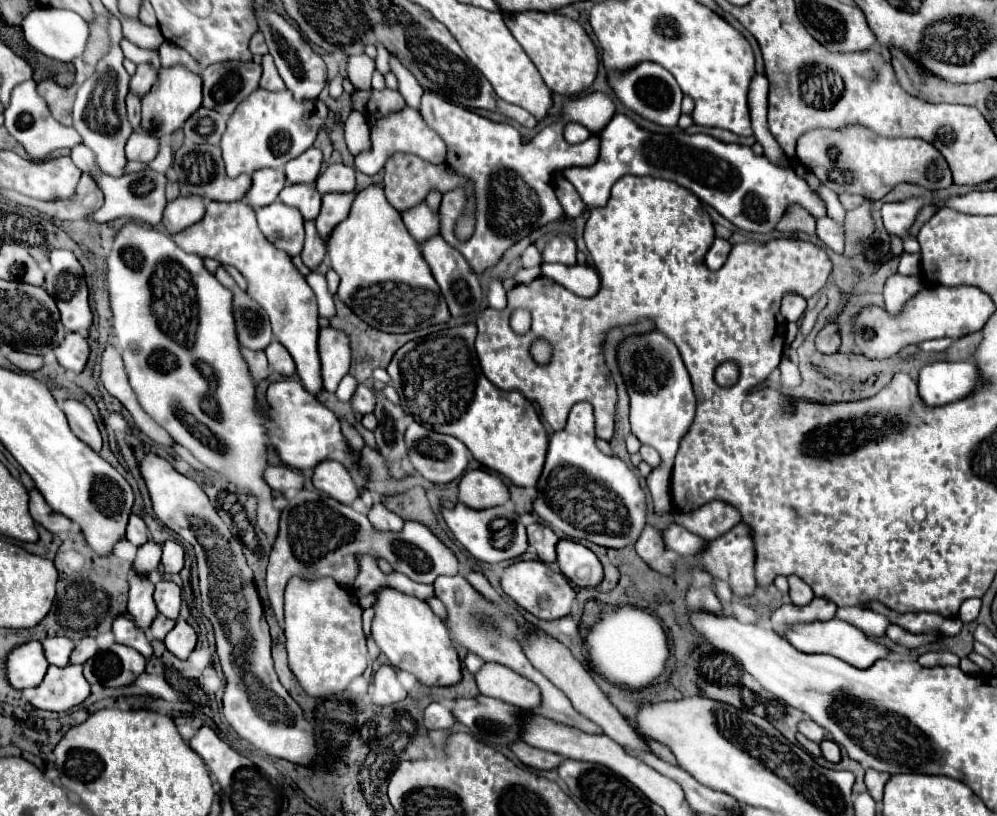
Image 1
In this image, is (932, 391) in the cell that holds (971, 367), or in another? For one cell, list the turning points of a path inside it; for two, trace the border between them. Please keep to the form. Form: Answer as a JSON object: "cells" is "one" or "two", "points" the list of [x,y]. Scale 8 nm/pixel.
{"cells":"one","points":[[949,374]]}

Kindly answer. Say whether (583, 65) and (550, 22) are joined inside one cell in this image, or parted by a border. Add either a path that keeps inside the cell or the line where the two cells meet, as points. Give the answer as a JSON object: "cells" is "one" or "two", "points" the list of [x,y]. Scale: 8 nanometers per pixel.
{"cells":"one","points":[[571,43]]}

